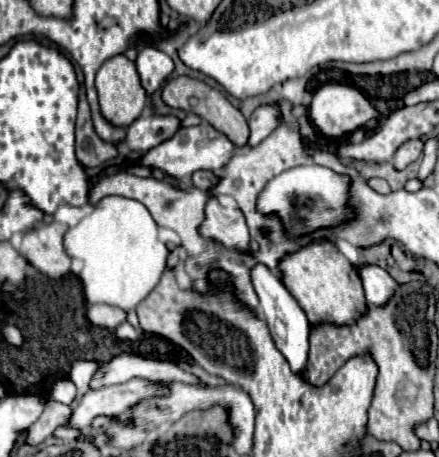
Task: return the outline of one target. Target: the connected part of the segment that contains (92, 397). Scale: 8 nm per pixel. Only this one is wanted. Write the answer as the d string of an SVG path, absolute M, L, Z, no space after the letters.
M146 378L128 380L124 384L114 384L108 388L88 390L82 402L78 404L78 408L72 412L70 426L84 428L98 414L108 414L108 416L120 414L138 402L148 402L158 396L162 398L170 396L170 386L168 384L148 384Z

